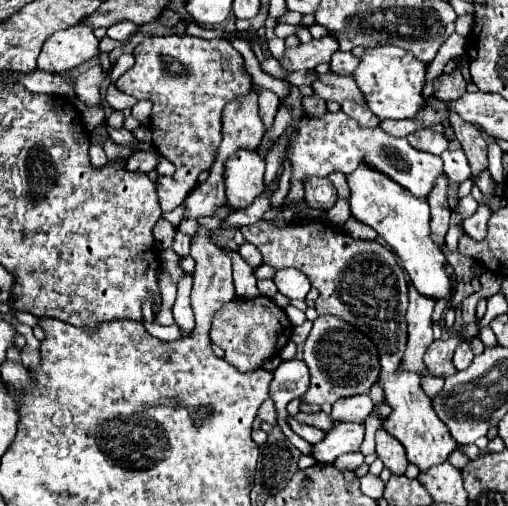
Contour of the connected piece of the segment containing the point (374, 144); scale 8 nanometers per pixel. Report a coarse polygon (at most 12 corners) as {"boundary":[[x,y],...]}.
{"boundary":[[341,110],[301,116],[283,206],[307,178],[381,170],[413,196],[443,174],[439,156]]}

